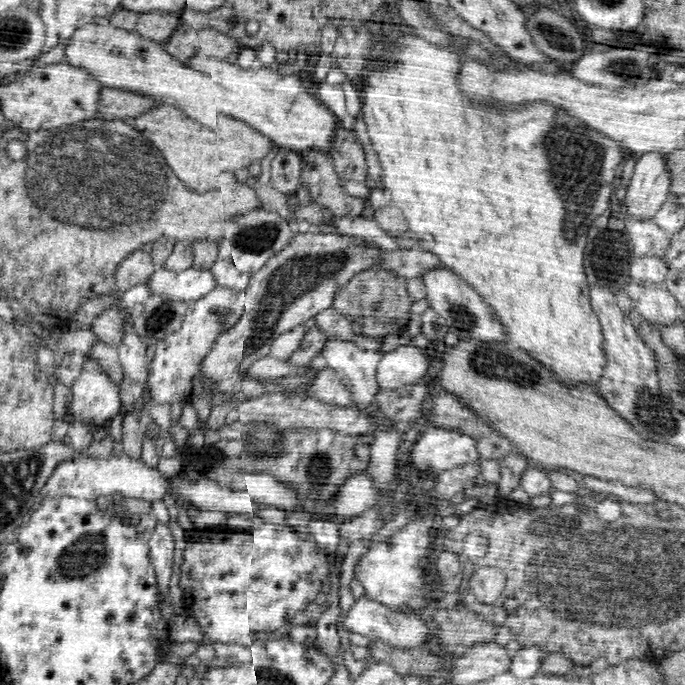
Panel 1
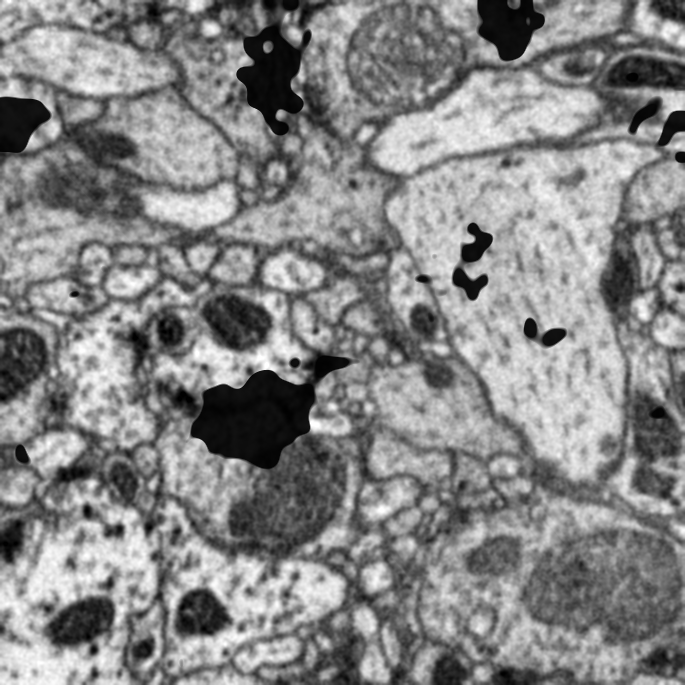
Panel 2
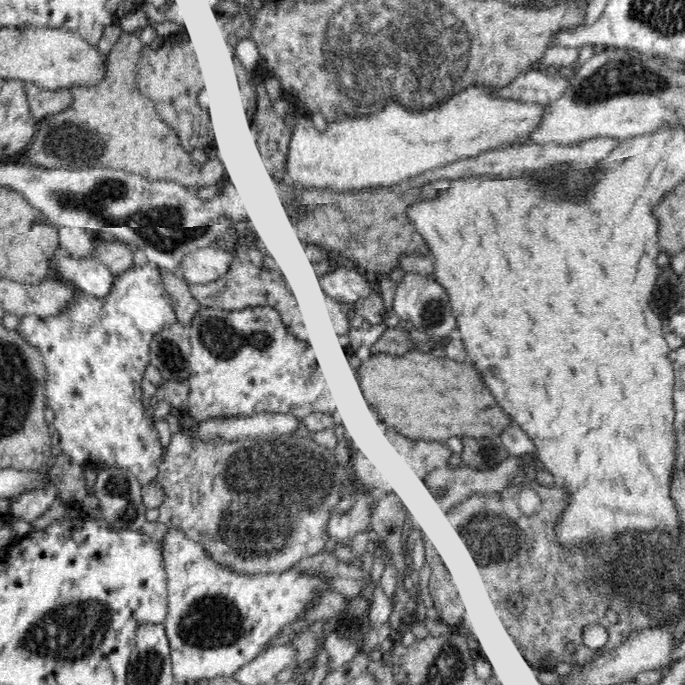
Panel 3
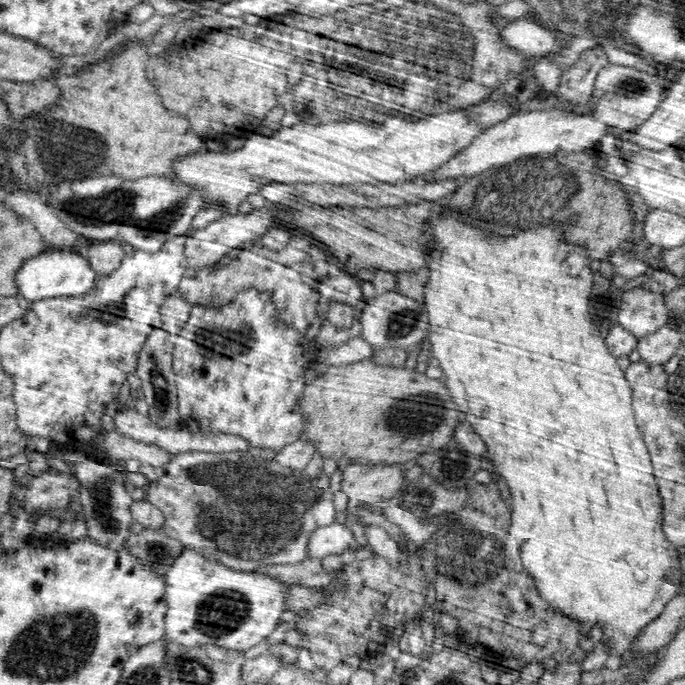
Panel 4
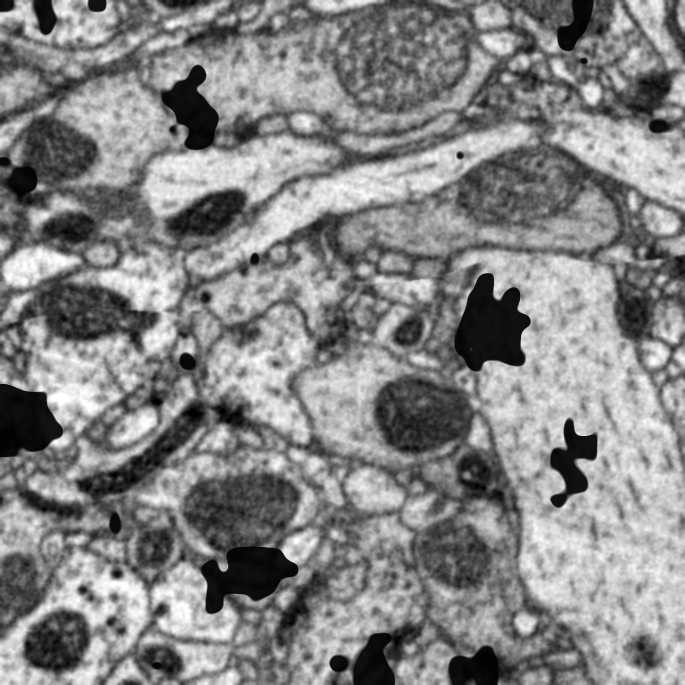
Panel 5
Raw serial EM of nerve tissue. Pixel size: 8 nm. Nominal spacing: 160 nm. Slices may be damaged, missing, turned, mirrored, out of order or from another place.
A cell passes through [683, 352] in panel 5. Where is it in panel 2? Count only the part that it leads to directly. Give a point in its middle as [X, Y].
[670, 329]

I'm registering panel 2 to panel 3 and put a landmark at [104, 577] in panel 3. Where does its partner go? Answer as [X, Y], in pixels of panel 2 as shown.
[96, 573]

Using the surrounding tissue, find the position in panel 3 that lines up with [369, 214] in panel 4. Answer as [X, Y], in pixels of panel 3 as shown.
[390, 211]

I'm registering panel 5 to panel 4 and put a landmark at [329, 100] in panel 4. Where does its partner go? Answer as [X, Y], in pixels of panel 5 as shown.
[332, 98]

